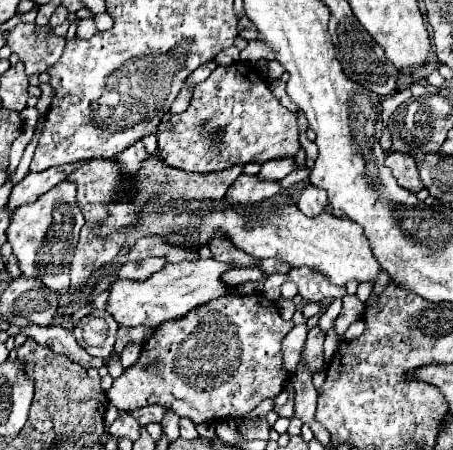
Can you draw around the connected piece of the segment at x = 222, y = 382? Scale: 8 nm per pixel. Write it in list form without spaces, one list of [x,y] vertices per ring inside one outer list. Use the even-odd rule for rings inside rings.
[[[227,294],[223,298],[217,298],[215,302],[193,308],[187,318],[161,322],[145,342],[137,364],[125,368],[125,372],[113,380],[113,386],[107,390],[107,400],[117,410],[125,412],[133,412],[149,404],[167,406],[177,416],[187,416],[195,424],[213,422],[229,416],[241,418],[259,402],[263,402],[265,398],[275,398],[283,390],[287,382],[287,370],[281,364],[281,340],[287,332],[289,322],[281,318],[277,306],[265,296]],[[153,362],[161,362],[163,366],[159,366],[157,372],[145,372],[145,368]]]

